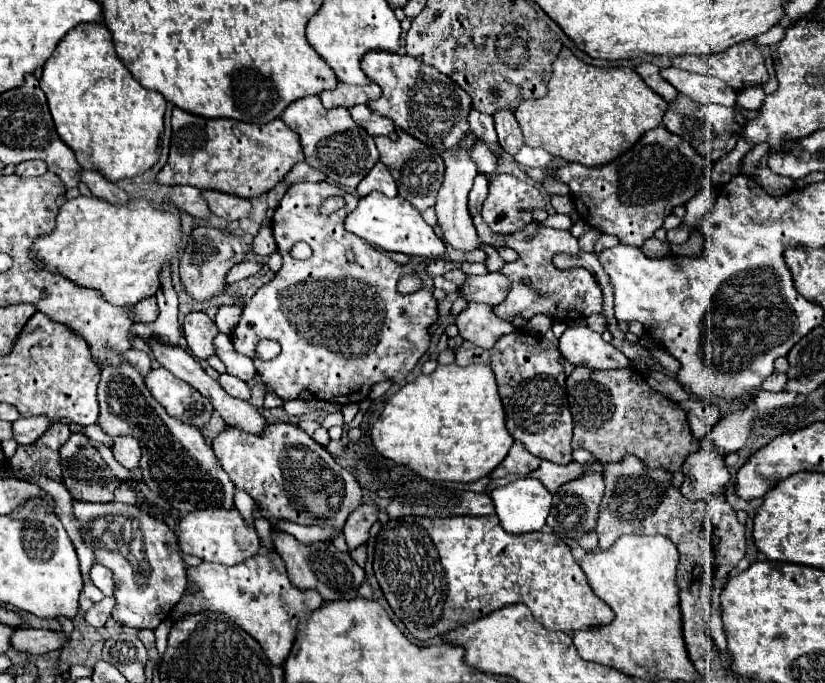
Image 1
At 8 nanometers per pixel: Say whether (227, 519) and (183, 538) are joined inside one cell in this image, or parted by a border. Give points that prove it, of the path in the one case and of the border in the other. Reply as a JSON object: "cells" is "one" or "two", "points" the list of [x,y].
{"cells":"one","points":[[208,535]]}

